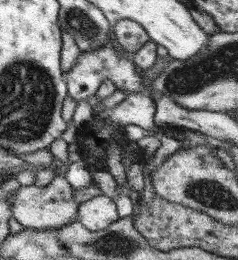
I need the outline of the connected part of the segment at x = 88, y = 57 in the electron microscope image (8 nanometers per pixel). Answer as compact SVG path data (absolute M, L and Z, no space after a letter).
M112 37L109 42L105 42L98 49L91 49L87 52L80 53L77 64L69 71L65 83L67 84L67 94L76 103L86 100L91 95L95 95L100 82L109 80L119 90L123 92L143 93L146 94L151 83L145 84L143 77L139 75L139 70L133 65L133 62L123 58L122 50L118 48L117 43Z

